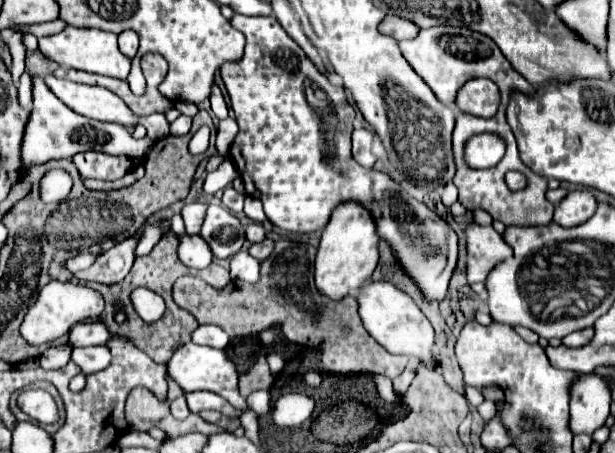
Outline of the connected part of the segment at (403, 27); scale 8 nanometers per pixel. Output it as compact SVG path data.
M385 16L379 24L379 32L393 36L395 40L413 40L419 34L419 26L401 16Z

